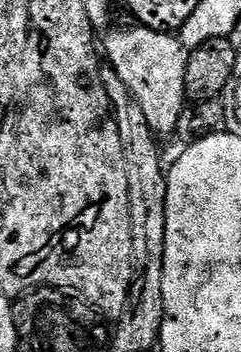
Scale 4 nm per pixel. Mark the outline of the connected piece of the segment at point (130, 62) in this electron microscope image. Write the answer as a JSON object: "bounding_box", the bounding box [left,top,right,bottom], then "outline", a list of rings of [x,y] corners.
{"bounding_box":[106,29,188,135],"outline":[[[119,29],[107,37],[106,60],[121,75],[125,87],[133,91],[137,103],[145,107],[145,119],[156,135],[174,134],[179,116],[185,108],[185,67],[188,50],[171,31],[138,31],[126,33]]]}

